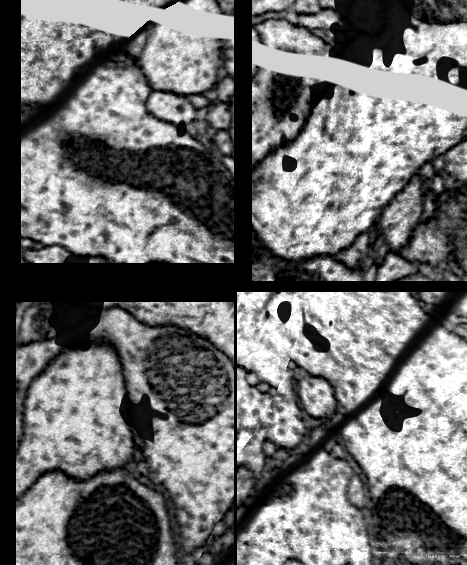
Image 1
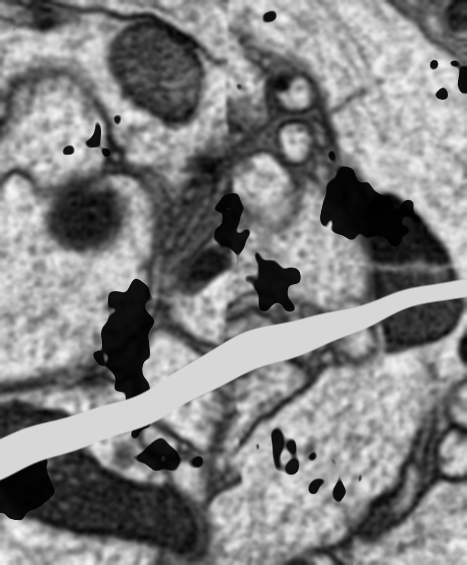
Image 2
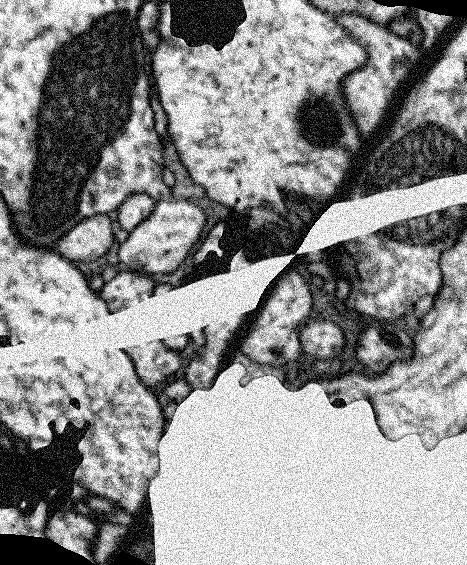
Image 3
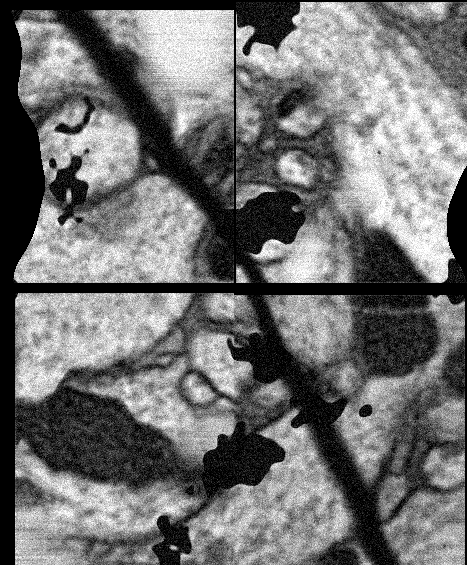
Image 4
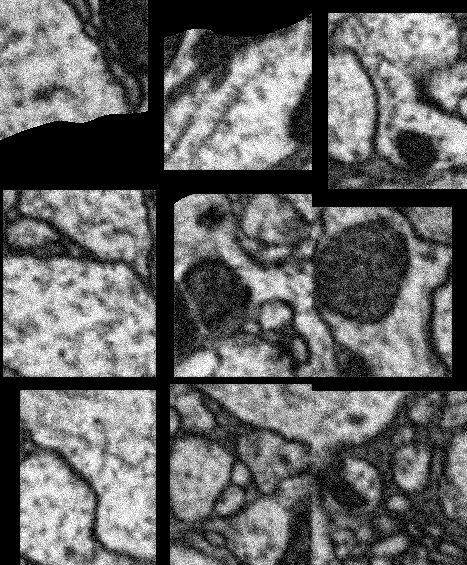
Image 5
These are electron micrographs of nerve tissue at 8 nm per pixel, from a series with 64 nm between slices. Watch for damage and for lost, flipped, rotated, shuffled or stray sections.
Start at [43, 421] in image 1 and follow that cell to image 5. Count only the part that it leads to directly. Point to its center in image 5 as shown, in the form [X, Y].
[47, 512]

